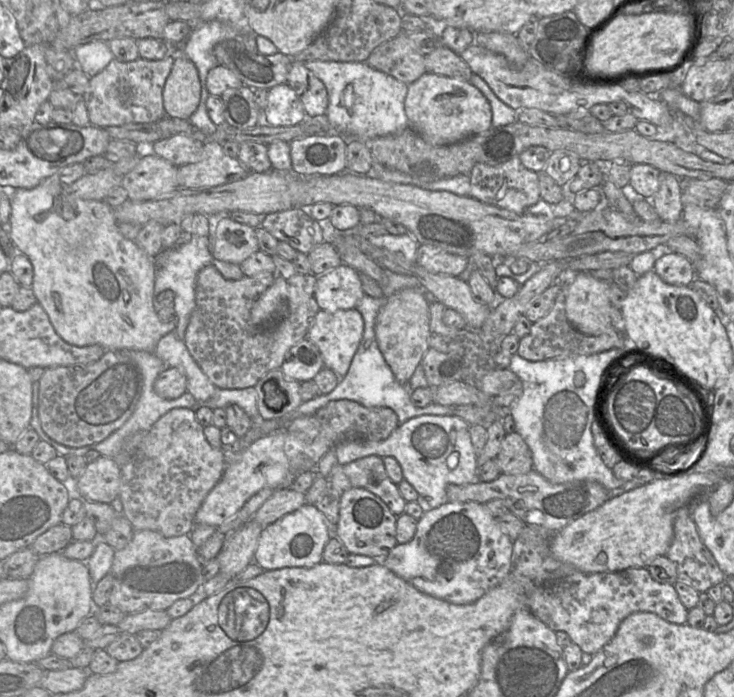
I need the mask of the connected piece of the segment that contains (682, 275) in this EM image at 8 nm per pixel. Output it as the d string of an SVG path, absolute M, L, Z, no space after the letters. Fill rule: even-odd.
M668 253L657 258L653 271L671 285L689 286L695 279L694 265L677 253Z

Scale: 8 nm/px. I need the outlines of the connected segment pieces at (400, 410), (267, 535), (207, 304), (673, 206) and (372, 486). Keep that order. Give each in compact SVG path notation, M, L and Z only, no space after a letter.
M389 270L385 271L388 277L388 284L383 287L383 296L381 298L373 298L365 294L356 306L356 309L361 313L364 320L364 334L347 374L343 378L340 378L338 385L333 391L325 395L317 395L309 401L302 402L296 410L289 414L288 418L280 419L280 421L288 424L298 417L314 415L317 410L325 406L328 402L342 399L356 401L365 407L388 407L396 413L400 424L422 415L446 416L452 414L452 407L436 403L432 403L424 408L414 406L411 402L411 391L408 386L402 385L396 380L379 350L375 335L376 317L381 307L387 303L392 295L402 289L412 288L414 290L422 290L429 303L437 301L431 293L425 291L425 288L416 277L396 274Z
M305 503L296 511L264 526L254 553L253 561L263 570L284 567L313 567L323 560L323 550L333 535L333 527L313 504Z
M212 265L200 270L196 280L196 304L184 343L204 374L218 389L254 387L269 371L281 369L288 351L307 338L320 308L315 299L316 275L296 273L287 280L288 305L284 317L273 327L257 328L251 319L255 301L274 283L277 273L263 272L239 280L225 279Z
M661 172L659 189L650 203L661 221L677 222L682 216L681 180L671 173Z
M371 455L348 464L336 464L327 480L339 492L363 488L378 496L395 516L404 514L406 501L389 478L383 458Z

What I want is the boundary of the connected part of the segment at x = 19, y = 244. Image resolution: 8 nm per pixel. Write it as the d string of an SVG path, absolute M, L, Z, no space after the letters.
M53 175L32 189L16 189L10 200L11 214L9 218L9 235L17 248L17 252L28 257L33 266L33 281L31 289L42 308L47 313L49 320L56 333L67 343L84 347L89 345L100 345L105 350L141 350L154 352L159 340L175 332L176 324L173 322L163 323L154 308L154 285L156 278L156 264L135 241L125 238L119 231L118 222L114 215L114 208L104 200L84 200L74 194L67 192L66 186L62 184L57 175Z

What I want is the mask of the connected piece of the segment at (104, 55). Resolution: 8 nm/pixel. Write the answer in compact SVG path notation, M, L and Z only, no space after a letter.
M101 40L76 47L73 55L76 66L90 78L101 72L115 58L108 42Z

